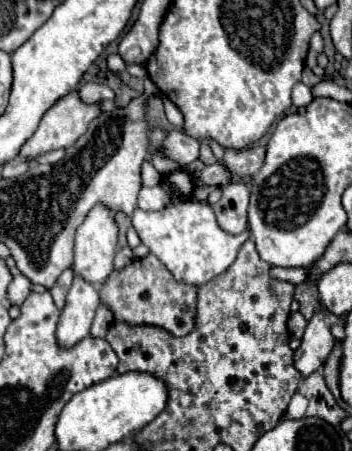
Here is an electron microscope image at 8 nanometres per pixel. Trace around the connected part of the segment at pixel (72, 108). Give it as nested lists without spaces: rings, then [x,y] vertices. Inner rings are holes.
[[[71,92],[71,94],[63,96],[61,100],[57,100],[57,104],[53,104],[53,106],[45,112],[45,116],[41,118],[41,124],[39,124],[37,132],[21,146],[19,156],[21,156],[21,158],[27,158],[27,160],[33,160],[33,158],[37,158],[37,156],[41,156],[41,154],[45,154],[45,152],[53,152],[53,150],[59,150],[59,148],[69,148],[69,146],[73,146],[73,144],[87,132],[89,122],[91,122],[93,118],[97,118],[99,114],[101,114],[99,106],[97,106],[97,104],[93,104],[93,106],[83,104],[83,102],[79,100],[79,96],[77,96],[77,92]]]

